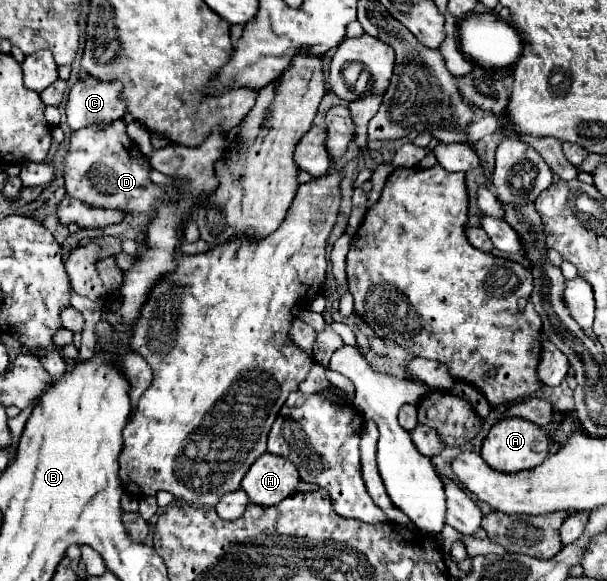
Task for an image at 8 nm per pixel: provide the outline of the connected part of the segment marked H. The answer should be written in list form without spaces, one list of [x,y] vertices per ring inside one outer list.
[[[274,454],[260,456],[248,470],[242,482],[242,490],[250,502],[260,506],[272,506],[296,492],[300,482],[298,470],[290,460]]]

